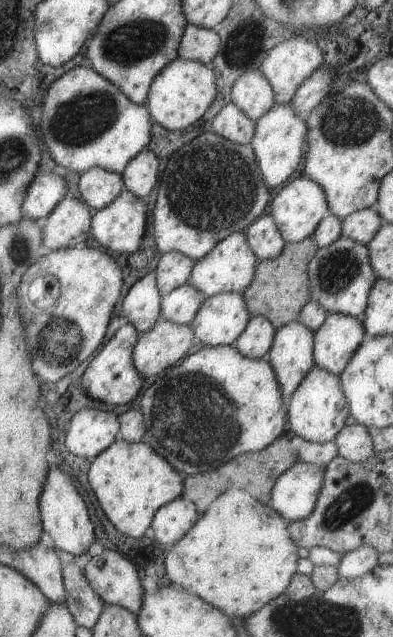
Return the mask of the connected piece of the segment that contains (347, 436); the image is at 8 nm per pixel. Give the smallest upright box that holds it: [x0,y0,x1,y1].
[333,423,374,463]

